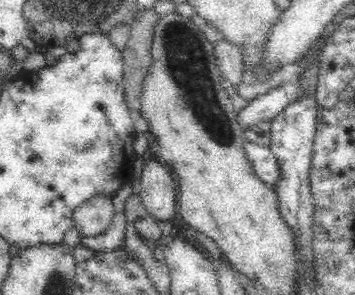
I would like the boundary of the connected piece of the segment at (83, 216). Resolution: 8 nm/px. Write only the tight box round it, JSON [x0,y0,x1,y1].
[73,196,114,237]

